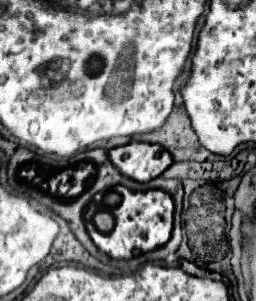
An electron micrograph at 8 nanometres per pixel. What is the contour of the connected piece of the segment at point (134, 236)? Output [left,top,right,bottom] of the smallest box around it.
[85,188,174,258]

